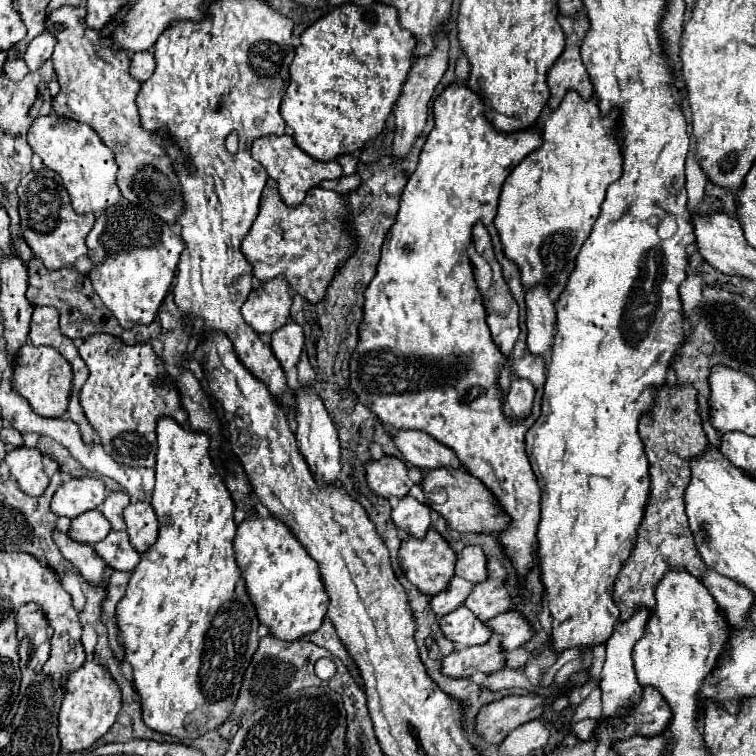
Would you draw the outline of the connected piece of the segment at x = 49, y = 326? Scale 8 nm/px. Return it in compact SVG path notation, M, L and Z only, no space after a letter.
M46 306L34 308L32 324L30 324L30 340L32 340L34 346L52 346L52 348L56 348L72 364L74 394L72 394L72 400L70 400L70 406L68 406L68 414L78 424L80 418L84 416L82 406L78 402L78 390L82 388L84 380L88 378L88 368L86 368L84 360L80 358L78 348L74 346L74 342L60 334L58 310L56 308L46 308Z

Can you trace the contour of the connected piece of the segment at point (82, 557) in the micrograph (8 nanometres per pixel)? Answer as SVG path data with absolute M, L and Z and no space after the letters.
M54 530L54 542L58 546L58 550L62 552L62 556L80 572L80 576L98 586L104 580L104 570L106 564L102 562L102 558L96 554L96 550L90 544L82 544L82 542L74 542L68 532L62 530Z

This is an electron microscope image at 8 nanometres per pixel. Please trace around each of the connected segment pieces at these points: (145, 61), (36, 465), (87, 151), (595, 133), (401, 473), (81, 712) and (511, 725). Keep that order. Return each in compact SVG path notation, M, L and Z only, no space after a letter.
M136 52L132 56L130 76L138 78L140 82L144 82L154 74L154 68L156 68L156 62L154 62L154 56L150 52Z
M18 446L6 454L10 474L16 478L22 492L28 496L40 496L48 486L48 476L42 466L42 452L38 448Z
M54 114L40 116L28 130L28 144L32 152L40 156L42 164L62 178L76 214L100 212L120 202L122 196L116 186L118 166L114 154L90 126L78 126L74 120L58 118Z
M568 90L560 106L542 120L540 132L542 146L510 172L494 218L504 254L520 268L526 290L536 284L566 284L576 256L600 216L606 188L622 174L624 160L614 136L618 110L602 116L594 96L584 100L576 90Z
M394 456L370 460L364 464L364 470L370 490L382 498L390 498L390 496L404 498L414 484L408 478L406 464Z
M84 662L76 672L68 676L66 694L58 716L58 736L62 752L80 752L100 740L116 722L122 708L120 688L108 674L108 670L98 662Z
M538 694L528 696L506 696L502 700L482 706L476 714L476 734L488 744L498 744L506 734L524 722L542 716L546 698Z

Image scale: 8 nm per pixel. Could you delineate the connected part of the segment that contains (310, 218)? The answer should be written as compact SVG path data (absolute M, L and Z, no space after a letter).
M268 180L260 200L260 214L242 240L242 254L252 264L258 280L266 282L282 274L292 290L310 304L318 304L324 300L336 272L356 250L354 234L346 230L346 222L348 204L338 192L316 186L300 206L288 208L278 194L278 184Z

